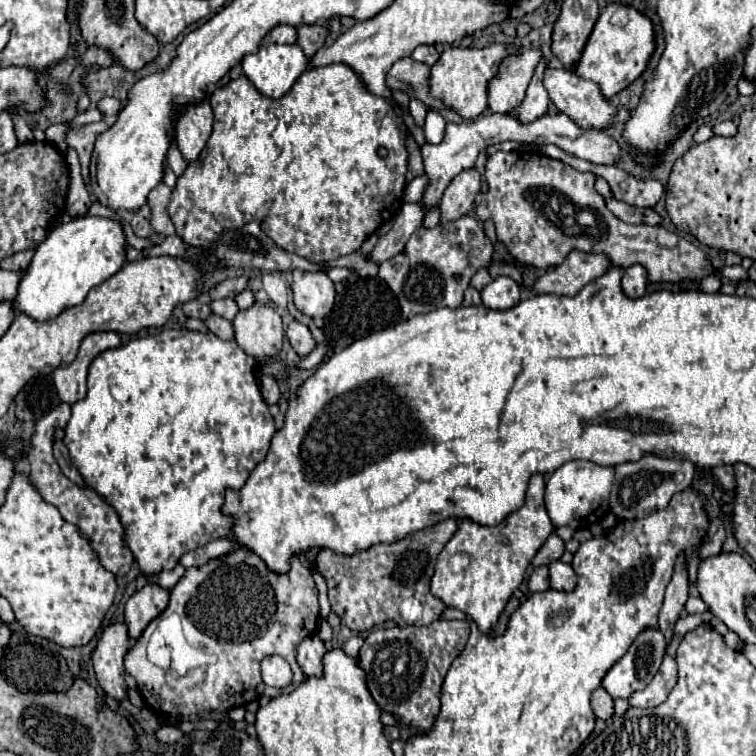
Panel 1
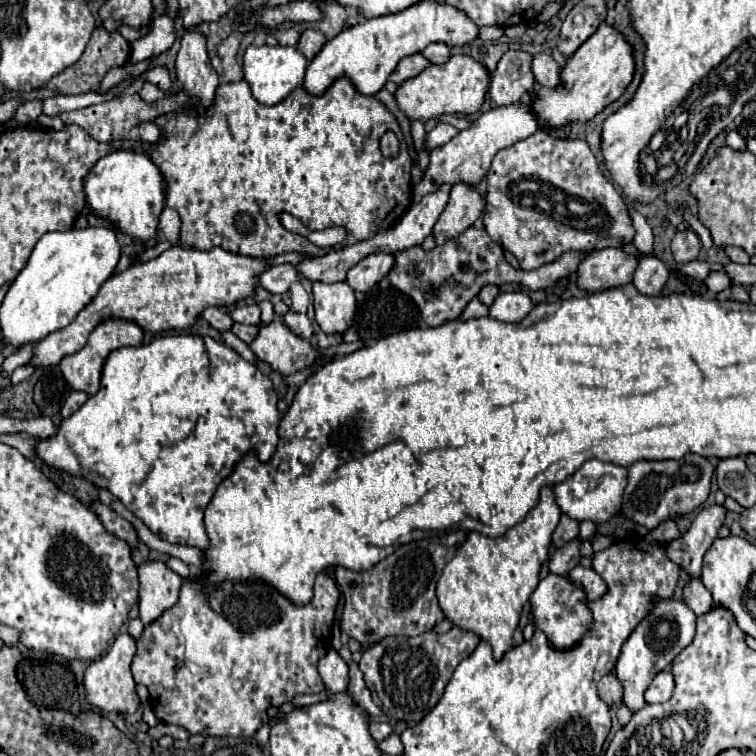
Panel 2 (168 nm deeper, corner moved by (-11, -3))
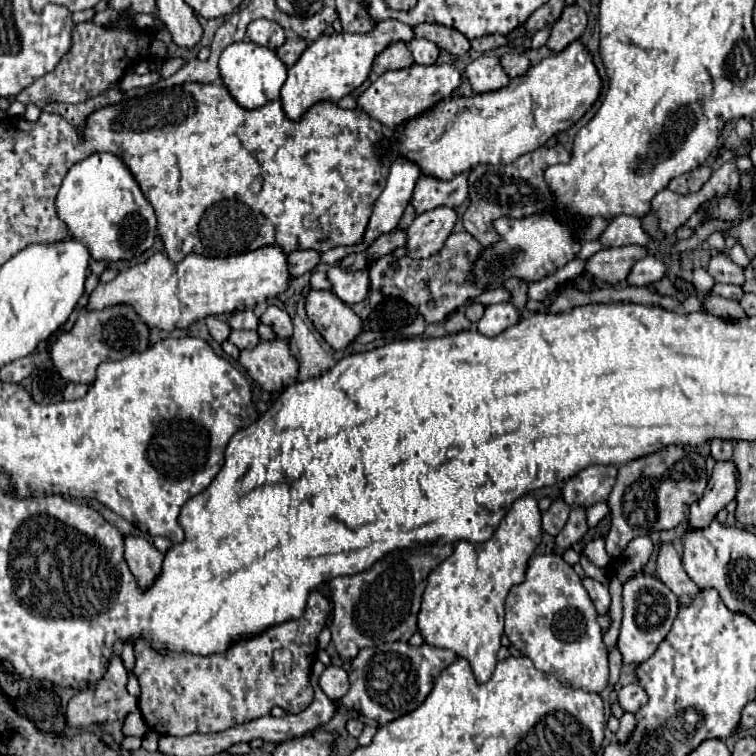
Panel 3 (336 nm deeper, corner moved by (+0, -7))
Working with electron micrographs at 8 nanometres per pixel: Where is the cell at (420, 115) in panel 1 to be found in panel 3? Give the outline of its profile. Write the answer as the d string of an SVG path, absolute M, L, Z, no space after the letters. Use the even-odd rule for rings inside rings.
M460 173L450 181L440 181L428 175L420 175L414 193L412 193L412 207L416 215L432 211L436 207L458 207L468 197L468 173Z

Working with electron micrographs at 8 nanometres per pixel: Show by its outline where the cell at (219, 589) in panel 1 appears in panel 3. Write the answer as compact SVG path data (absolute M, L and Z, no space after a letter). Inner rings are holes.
M312 591L306 611L300 619L274 625L264 633L232 645L220 655L188 655L170 653L160 655L150 649L148 641L138 641L134 675L142 687L138 707L146 725L158 735L192 735L214 733L264 717L272 707L282 707L288 713L300 713L314 699L314 687L310 683L310 671L316 661L318 635L326 625L330 613L328 599ZM276 649L290 649L294 655L294 667L288 675L276 675L272 671L272 653Z

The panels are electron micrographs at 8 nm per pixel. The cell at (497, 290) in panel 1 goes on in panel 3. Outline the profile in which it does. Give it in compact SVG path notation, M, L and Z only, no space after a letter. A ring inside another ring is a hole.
M510 301L490 305L490 307L486 307L484 317L478 321L478 331L486 337L494 337L494 335L502 333L504 329L516 325L518 319L520 317L518 317L518 313Z

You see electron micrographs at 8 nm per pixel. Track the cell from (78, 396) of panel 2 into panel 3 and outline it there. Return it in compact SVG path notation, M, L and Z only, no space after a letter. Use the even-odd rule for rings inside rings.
M70 383L66 389L64 389L64 399L80 399L86 395L90 385L86 383Z

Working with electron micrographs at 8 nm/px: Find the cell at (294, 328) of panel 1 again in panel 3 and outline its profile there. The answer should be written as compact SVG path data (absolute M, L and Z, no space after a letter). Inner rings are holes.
M270 305L270 307L262 313L260 321L262 321L264 325L272 327L274 333L276 333L280 339L290 339L290 337L292 337L292 319L290 319L290 315L288 315L284 309L280 309L280 307L276 307L276 305Z

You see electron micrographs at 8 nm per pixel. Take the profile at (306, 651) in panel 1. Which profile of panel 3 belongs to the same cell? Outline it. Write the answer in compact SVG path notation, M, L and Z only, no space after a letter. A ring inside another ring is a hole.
M326 667L318 679L320 689L330 697L330 699L340 699L346 695L350 681L348 681L348 673L342 667Z

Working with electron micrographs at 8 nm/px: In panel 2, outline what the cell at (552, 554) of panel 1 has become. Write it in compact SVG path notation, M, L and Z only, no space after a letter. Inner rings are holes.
M561 515L561 521L553 533L553 547L559 549L565 543L571 543L573 539L577 539L577 535L579 535L579 523L569 519L567 515Z

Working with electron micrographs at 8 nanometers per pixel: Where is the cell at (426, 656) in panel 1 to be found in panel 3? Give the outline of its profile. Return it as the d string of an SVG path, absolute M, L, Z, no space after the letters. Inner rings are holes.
M384 643L380 647L368 647L352 661L350 691L340 699L340 705L384 725L414 711L432 691L436 677L452 661L456 661L452 651L426 643L420 647L412 647L408 643Z

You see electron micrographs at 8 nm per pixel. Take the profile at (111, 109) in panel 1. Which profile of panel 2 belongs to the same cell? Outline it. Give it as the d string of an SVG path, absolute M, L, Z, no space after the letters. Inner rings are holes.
M145 83L143 85L143 89L141 89L141 99L145 101L145 103L155 103L155 101L159 101L159 99L163 99L165 97L165 93L159 89L159 87L155 87L153 83Z

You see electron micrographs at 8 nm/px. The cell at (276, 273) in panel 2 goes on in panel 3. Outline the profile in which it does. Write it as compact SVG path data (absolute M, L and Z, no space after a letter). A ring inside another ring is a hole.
M302 249L302 251L292 251L288 255L288 263L290 263L290 275L292 277L300 277L302 273L312 271L318 263L320 263L322 253L316 249Z

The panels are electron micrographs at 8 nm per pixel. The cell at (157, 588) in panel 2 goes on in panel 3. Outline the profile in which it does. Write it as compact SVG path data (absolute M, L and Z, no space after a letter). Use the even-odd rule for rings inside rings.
M126 535L124 547L126 547L124 557L126 557L130 571L134 573L134 577L138 579L142 587L148 587L160 573L164 553L160 553L144 537L136 537L136 535Z

